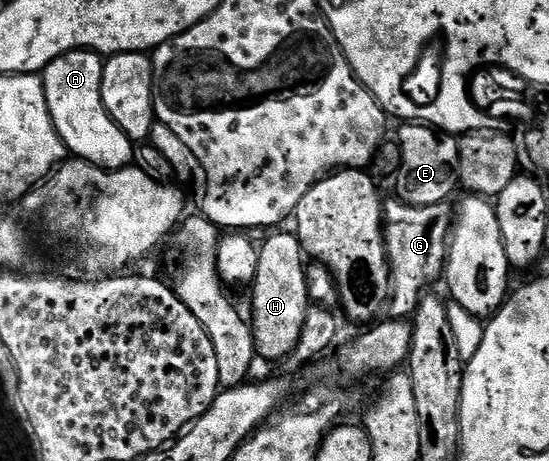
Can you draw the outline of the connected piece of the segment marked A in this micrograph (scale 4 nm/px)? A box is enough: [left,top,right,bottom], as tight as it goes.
[41,50,137,170]

